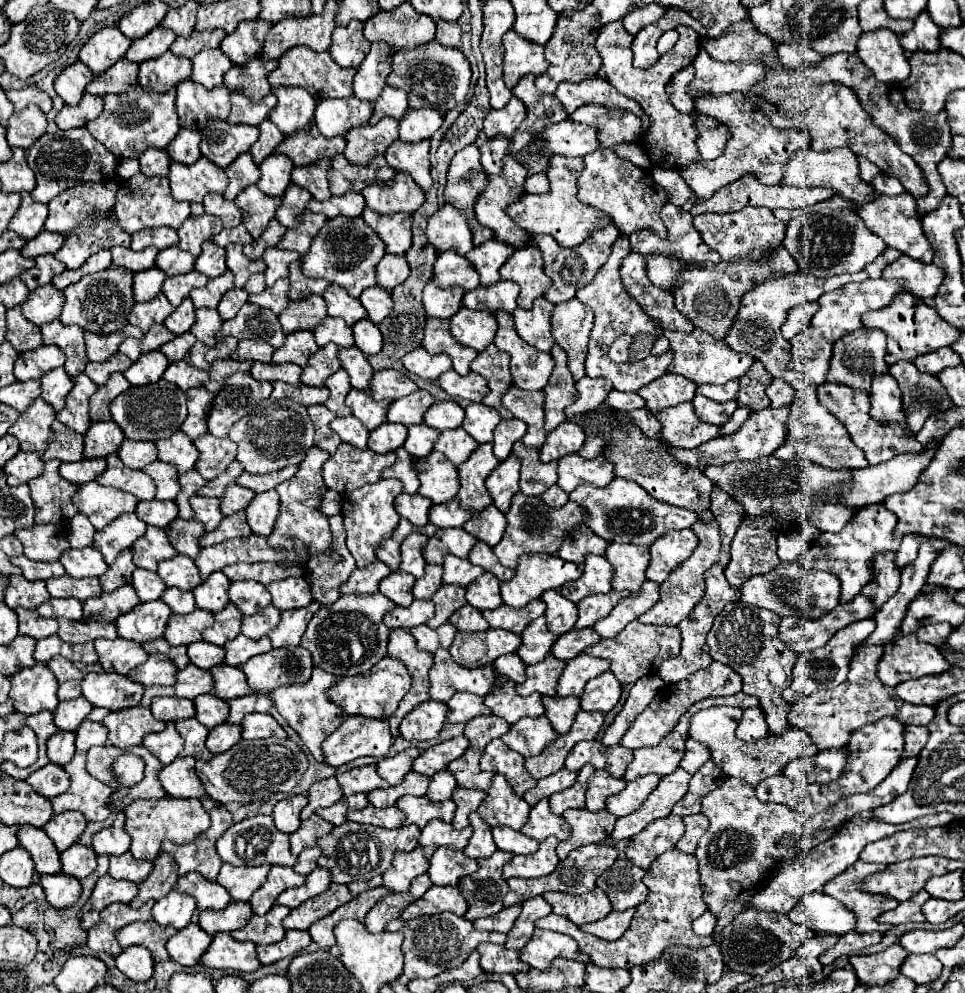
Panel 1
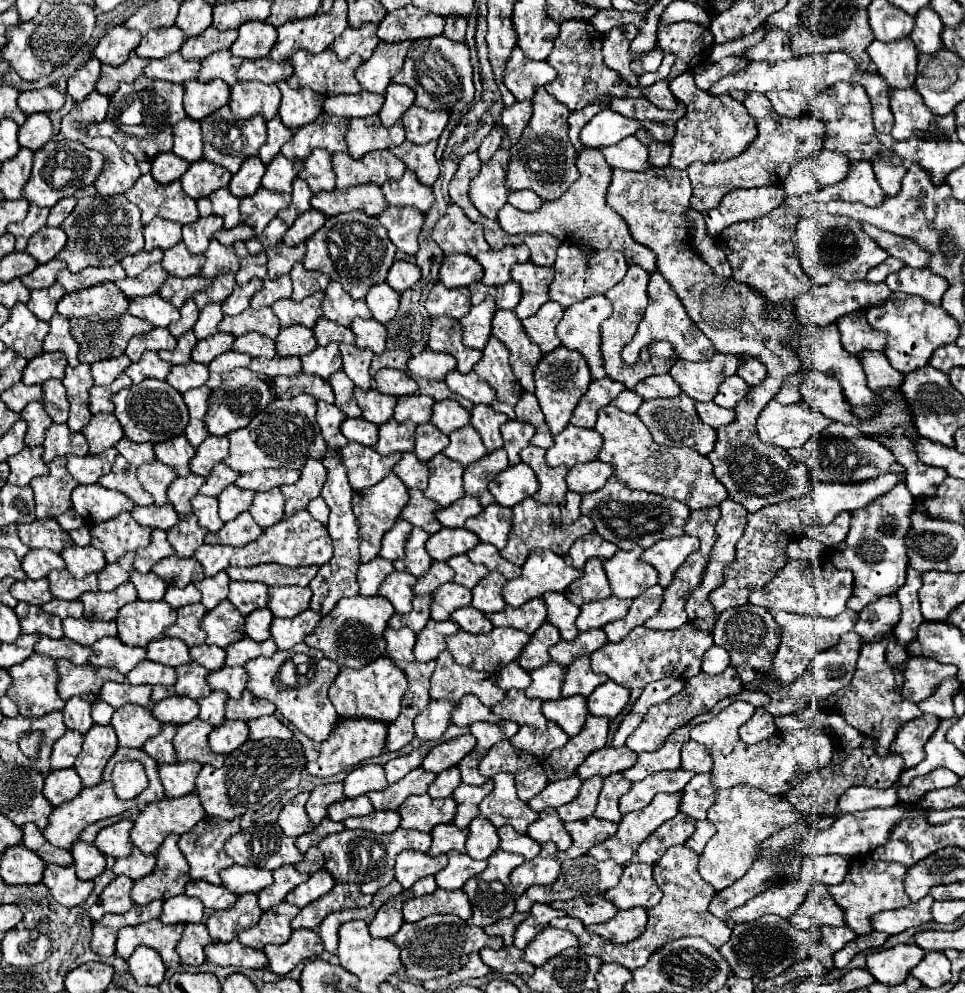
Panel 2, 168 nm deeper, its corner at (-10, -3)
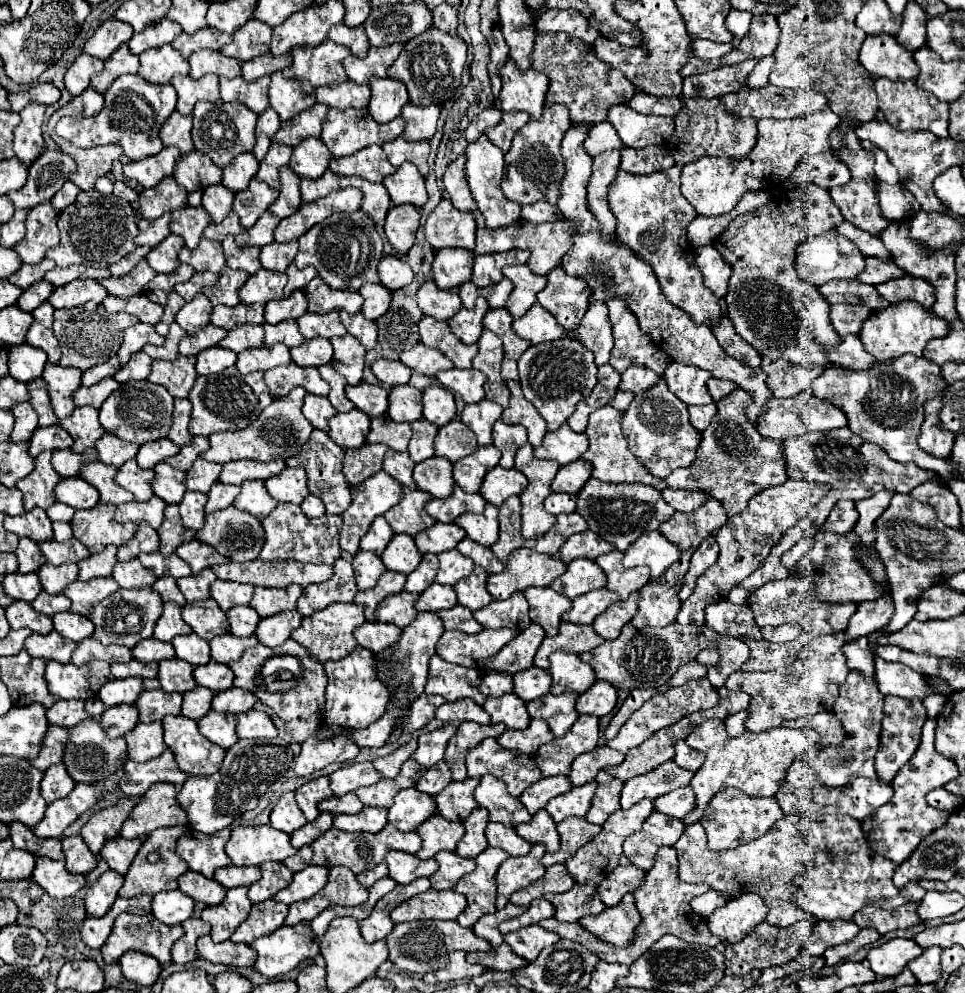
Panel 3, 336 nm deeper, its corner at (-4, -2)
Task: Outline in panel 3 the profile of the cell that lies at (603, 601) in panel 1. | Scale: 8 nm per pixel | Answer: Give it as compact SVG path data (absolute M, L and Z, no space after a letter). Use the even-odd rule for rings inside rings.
M593 590L583 596L577 596L573 600L573 608L563 616L563 620L573 624L593 624L593 620L603 614L611 604L615 604L619 598L617 594L609 590Z

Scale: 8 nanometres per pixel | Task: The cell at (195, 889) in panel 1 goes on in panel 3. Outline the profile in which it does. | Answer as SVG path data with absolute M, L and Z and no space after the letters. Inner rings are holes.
M187 870L185 874L179 876L179 890L207 906L221 904L225 898L225 892L227 892L219 882L203 878L201 874L191 872L191 870Z

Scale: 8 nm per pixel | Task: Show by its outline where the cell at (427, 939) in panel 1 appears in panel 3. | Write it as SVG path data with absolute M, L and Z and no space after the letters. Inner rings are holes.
M413 920L405 924L395 924L391 934L385 938L389 948L389 960L405 972L427 974L433 970L441 970L449 964L449 954L455 950L475 952L475 950L491 950L491 944L479 938L471 928L459 926L455 920Z

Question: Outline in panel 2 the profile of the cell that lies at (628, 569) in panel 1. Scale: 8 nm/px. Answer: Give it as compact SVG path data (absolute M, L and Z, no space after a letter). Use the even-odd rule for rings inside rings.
M641 547L633 551L617 551L605 561L605 573L617 597L635 599L649 587L657 585L657 571L641 561Z

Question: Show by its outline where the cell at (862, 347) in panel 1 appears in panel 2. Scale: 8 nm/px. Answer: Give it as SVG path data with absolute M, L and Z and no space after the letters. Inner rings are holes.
M855 311L851 315L839 317L837 327L841 333L843 347L855 357L859 357L859 353L863 349L881 351L883 343L887 339L885 335L881 335L881 331L875 331L869 327L869 323L865 319L865 311Z

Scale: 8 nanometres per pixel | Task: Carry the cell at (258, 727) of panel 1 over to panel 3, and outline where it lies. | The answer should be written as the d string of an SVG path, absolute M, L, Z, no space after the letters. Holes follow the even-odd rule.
M249 710L245 714L237 714L237 726L239 726L239 738L275 738L277 726L265 712Z

